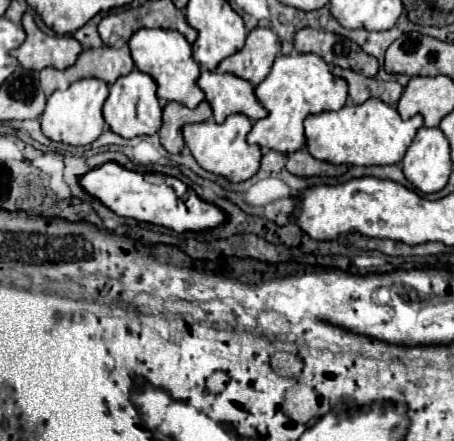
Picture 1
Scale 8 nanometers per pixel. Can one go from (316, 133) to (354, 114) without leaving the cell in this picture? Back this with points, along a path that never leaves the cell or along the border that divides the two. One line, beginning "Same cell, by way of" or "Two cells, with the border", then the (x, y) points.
Same cell, by way of (341, 136)

